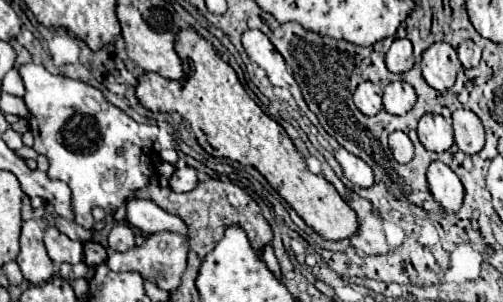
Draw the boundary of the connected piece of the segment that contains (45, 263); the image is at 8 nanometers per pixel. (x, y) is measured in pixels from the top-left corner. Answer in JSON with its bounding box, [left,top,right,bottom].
[16,221,54,285]

